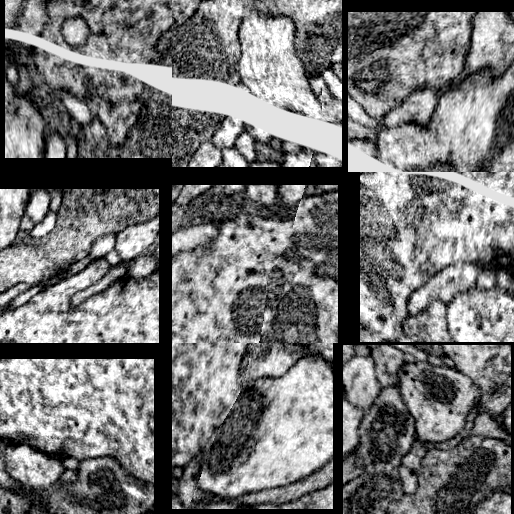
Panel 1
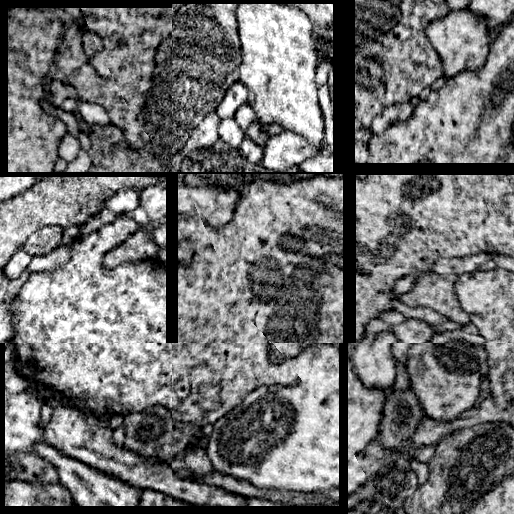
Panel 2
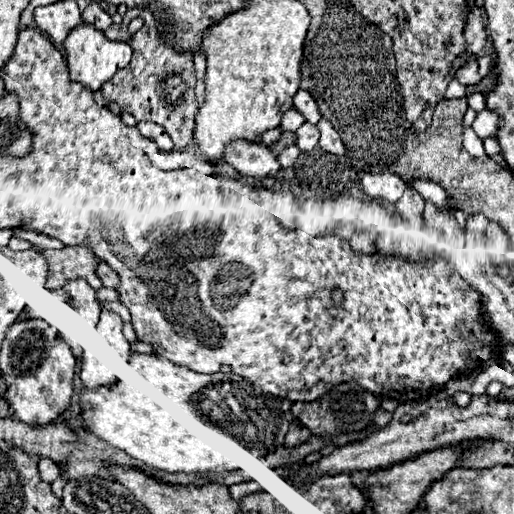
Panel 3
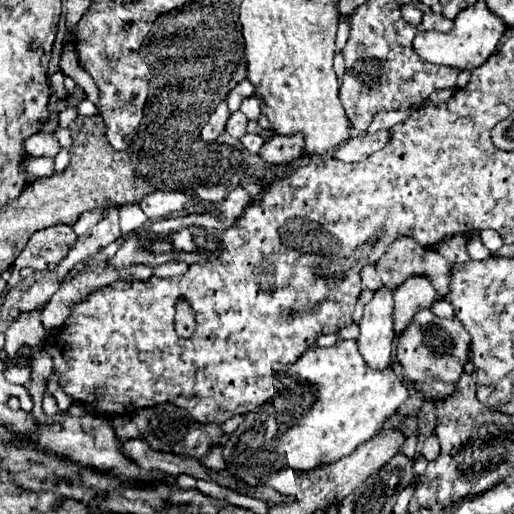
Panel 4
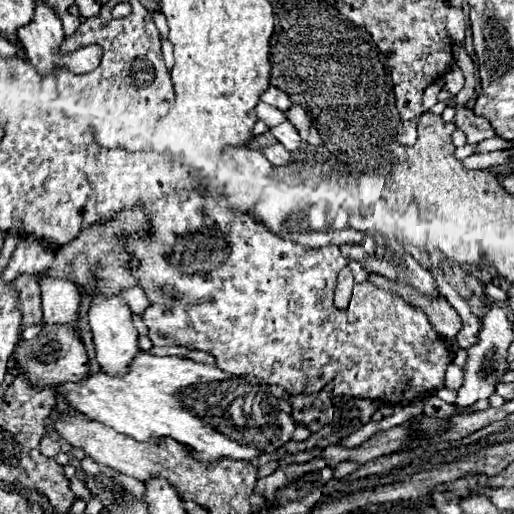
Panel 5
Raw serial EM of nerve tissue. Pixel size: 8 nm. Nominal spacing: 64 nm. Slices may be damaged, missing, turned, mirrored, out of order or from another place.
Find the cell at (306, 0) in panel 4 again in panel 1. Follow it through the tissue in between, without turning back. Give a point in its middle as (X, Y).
(276, 78)

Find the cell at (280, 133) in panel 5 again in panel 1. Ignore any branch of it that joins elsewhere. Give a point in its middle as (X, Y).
(232, 161)

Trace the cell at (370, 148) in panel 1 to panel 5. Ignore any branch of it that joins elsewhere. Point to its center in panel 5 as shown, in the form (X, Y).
(108, 135)

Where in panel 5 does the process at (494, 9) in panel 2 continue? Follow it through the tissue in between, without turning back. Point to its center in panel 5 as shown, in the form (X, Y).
(5, 13)

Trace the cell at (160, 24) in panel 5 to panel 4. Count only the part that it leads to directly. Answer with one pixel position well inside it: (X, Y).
(345, 24)

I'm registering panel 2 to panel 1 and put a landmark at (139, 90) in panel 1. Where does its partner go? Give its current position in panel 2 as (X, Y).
(151, 82)

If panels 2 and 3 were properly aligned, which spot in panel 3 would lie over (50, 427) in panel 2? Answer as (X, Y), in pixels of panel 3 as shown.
(461, 419)

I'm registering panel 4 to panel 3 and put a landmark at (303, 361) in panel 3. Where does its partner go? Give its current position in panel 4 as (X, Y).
(209, 388)

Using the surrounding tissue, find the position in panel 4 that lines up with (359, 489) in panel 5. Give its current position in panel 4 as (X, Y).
(148, 493)

